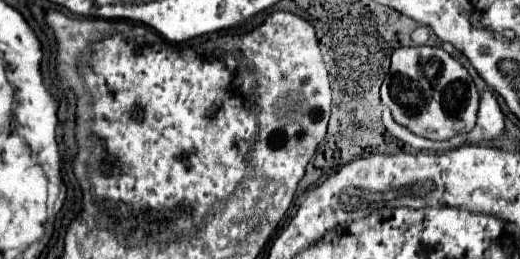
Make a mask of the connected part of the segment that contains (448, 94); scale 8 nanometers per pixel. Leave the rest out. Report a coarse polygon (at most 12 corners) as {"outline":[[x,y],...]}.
{"outline":[[436,46],[392,54],[392,118],[428,140],[476,126],[468,70]]}

